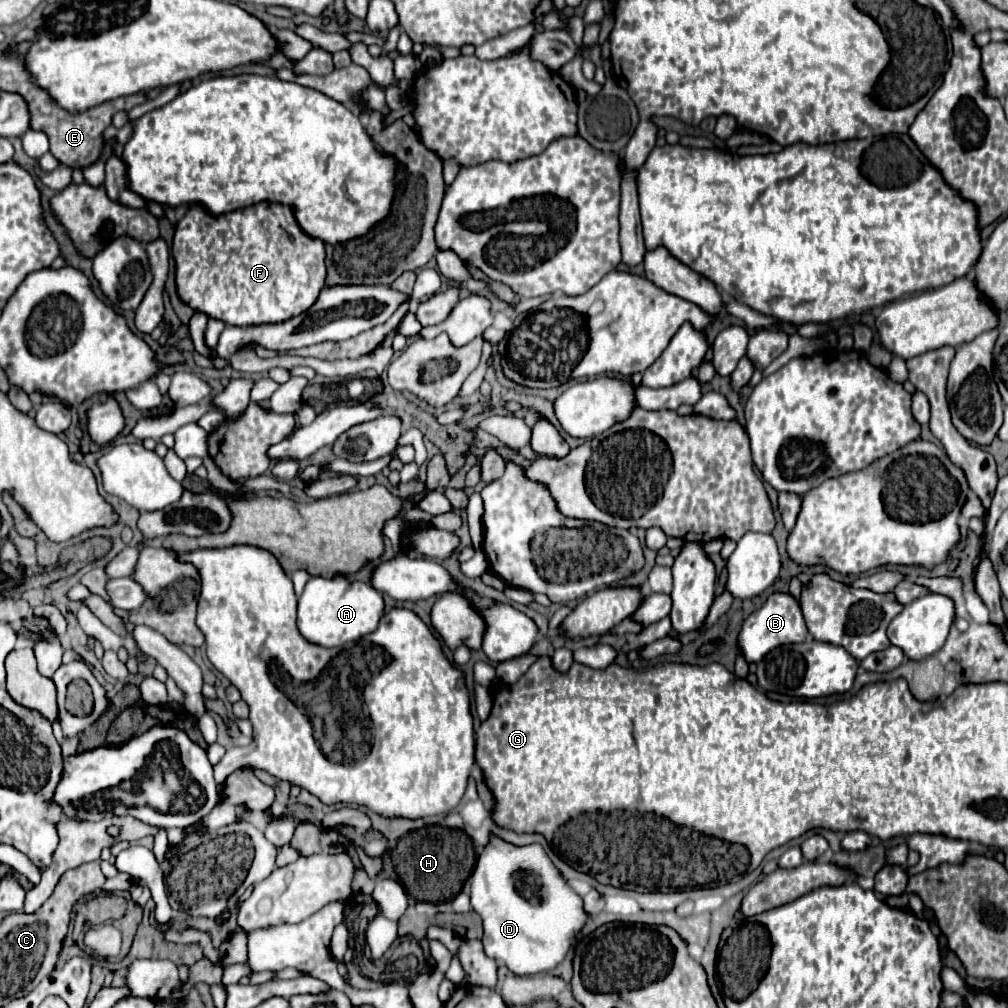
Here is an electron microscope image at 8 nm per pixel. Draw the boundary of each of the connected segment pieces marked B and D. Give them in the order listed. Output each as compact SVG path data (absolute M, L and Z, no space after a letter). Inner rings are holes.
M771 594L767 602L743 622L741 632L737 636L737 646L749 664L751 662L757 664L773 648L783 646L783 644L803 642L805 636L807 636L807 628L805 628L805 620L803 620L799 602L791 594Z
M491 836L469 884L471 906L483 920L485 954L503 962L517 976L553 970L574 948L577 932L587 920L583 900L561 878L539 844L519 848Z

